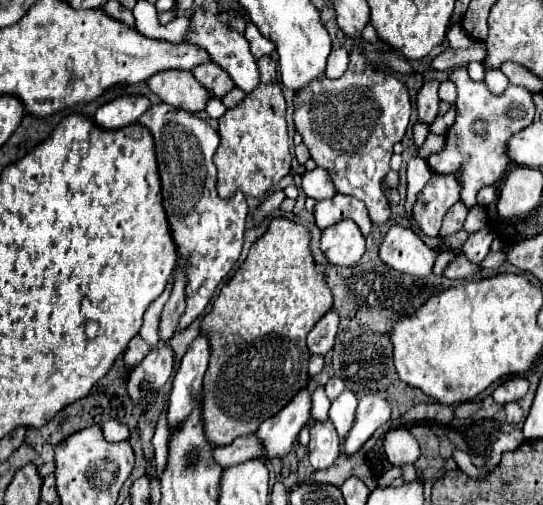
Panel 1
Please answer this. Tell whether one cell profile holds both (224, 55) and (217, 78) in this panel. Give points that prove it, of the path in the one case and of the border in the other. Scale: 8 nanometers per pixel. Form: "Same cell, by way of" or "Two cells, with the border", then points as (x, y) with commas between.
Two cells, with the border (211, 60), (230, 74), (236, 87)

